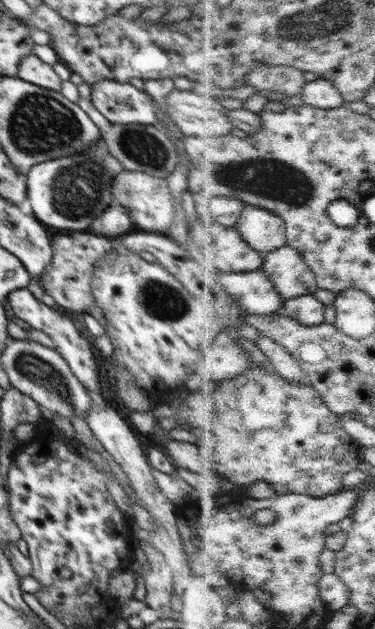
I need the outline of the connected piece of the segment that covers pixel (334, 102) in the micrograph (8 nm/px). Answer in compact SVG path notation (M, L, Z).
M325 78L308 82L302 94L302 99L306 105L323 109L335 109L346 104L346 99L335 82Z

